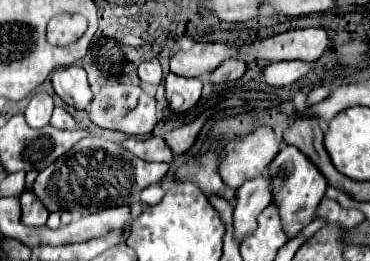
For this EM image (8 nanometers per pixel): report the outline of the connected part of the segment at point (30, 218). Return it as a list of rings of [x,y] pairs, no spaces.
[[[30,189],[25,190],[20,196],[22,225],[26,227],[42,227],[48,219],[46,207],[36,199],[36,195]]]

